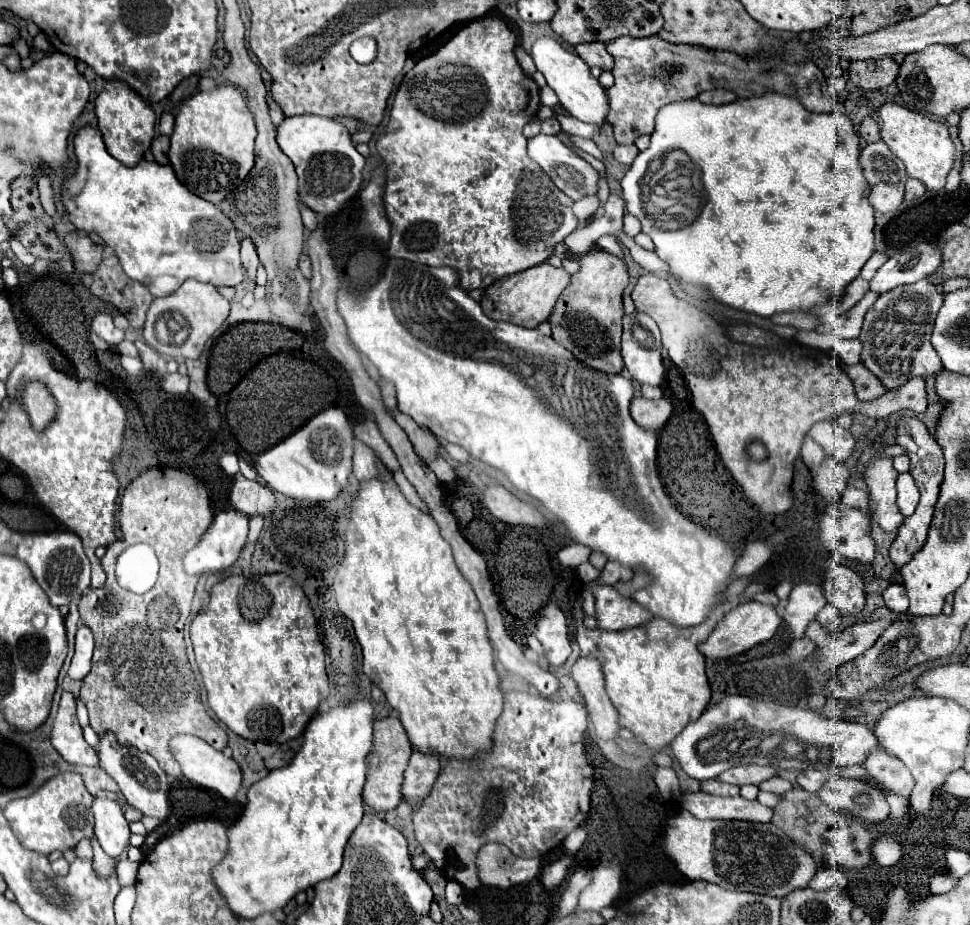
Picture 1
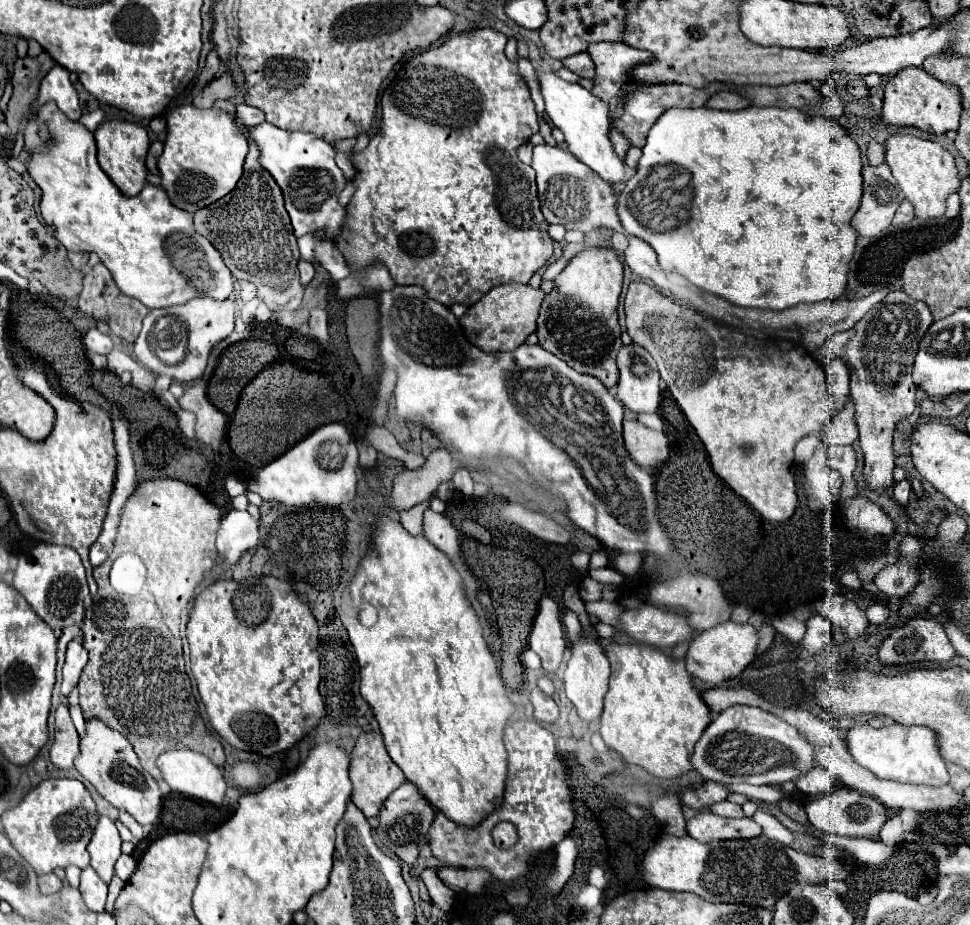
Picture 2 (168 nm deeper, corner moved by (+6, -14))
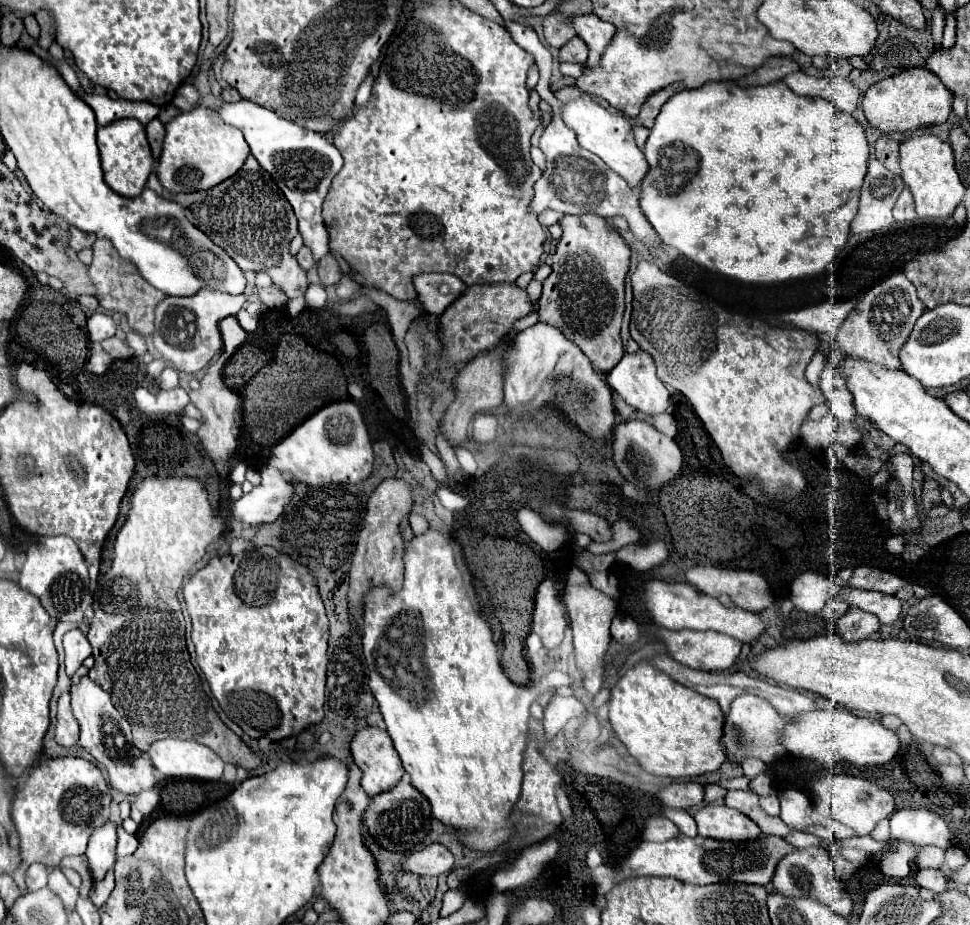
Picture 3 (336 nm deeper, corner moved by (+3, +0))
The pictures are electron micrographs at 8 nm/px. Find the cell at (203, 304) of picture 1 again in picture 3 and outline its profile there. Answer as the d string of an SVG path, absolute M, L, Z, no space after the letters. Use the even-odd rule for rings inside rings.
M201 288L197 294L187 296L187 298L175 298L175 296L165 296L163 302L159 302L157 310L155 310L155 332L153 332L153 344L159 350L161 358L169 364L173 364L177 370L181 372L189 372L195 374L199 370L203 370L211 358L221 350L221 334L219 334L219 320L225 316L235 316L245 304L245 296L243 294L225 294L219 290L209 290L209 288ZM161 326L185 326L187 330L187 340L191 340L189 346L181 346L177 344L169 344L163 334L161 334Z

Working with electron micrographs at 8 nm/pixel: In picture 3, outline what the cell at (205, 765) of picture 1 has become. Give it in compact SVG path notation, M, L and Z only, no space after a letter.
M157 740L151 744L147 754L157 772L163 776L187 776L201 780L219 780L223 776L223 760L209 750L209 746L193 740Z

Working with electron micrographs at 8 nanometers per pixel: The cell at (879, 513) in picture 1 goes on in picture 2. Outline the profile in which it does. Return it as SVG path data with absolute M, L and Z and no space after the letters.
M892 290L886 300L882 300L876 308L872 308L854 328L834 334L826 340L824 348L832 352L834 358L840 358L848 370L850 370L850 396L856 408L856 426L858 426L858 442L864 452L864 478L872 490L884 492L888 486L892 486L892 470L894 470L894 452L892 452L892 434L896 430L896 424L910 416L916 406L916 390L914 382L910 380L912 364L914 364L914 352L918 352L918 344L926 330L932 324L932 314L926 304L914 302L906 292Z

